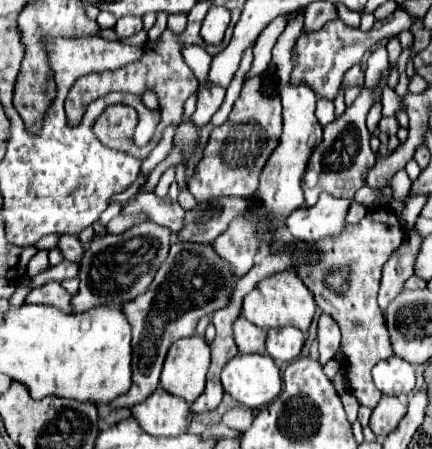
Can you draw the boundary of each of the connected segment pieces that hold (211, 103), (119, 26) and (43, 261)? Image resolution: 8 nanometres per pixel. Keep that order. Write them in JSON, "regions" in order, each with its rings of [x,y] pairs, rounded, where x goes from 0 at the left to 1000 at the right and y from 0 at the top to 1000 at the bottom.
{"regions":[[[[465,194],[470,203],[461,207],[461,220],[456,220],[454,247],[438,263],[456,281],[470,281],[488,256],[512,238],[516,220],[521,220],[521,198],[512,194]]],[[[308,33],[271,42],[271,51],[266,51],[266,73],[271,73],[275,87],[294,87],[294,82],[303,82],[308,73],[317,73],[326,65],[331,65],[331,47],[313,42]]],[[[100,555],[100,559],[86,559],[81,568],[76,568],[76,577],[67,581],[67,590],[63,590],[63,604],[67,604],[67,612],[72,617],[81,617],[86,608],[95,608],[95,604],[104,604],[113,595],[113,581],[109,581],[109,559]]]]}

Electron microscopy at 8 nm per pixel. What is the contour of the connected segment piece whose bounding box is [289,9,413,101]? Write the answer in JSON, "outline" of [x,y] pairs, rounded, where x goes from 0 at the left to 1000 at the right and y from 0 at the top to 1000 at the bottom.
{"outline":[[[919,20],[910,33],[882,42],[882,47],[868,47],[863,65],[859,69],[836,69],[836,65],[817,65],[808,56],[799,56],[789,42],[775,42],[766,51],[757,51],[743,69],[725,73],[725,78],[711,78],[701,73],[688,96],[683,96],[683,109],[688,109],[688,145],[678,149],[674,158],[674,176],[669,185],[674,189],[711,189],[720,194],[729,207],[738,203],[738,189],[743,189],[743,212],[762,225],[775,225],[780,216],[780,203],[785,203],[785,189],[789,189],[789,176],[794,176],[794,163],[817,145],[817,140],[831,140],[840,118],[868,100],[868,96],[887,96],[914,78],[924,78],[928,69],[942,69],[951,60],[951,33],[938,29],[933,20]]]}

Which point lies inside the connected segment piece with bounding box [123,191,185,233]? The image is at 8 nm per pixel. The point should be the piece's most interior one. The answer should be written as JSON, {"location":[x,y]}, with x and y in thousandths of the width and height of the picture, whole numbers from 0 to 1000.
{"location":[373,468]}

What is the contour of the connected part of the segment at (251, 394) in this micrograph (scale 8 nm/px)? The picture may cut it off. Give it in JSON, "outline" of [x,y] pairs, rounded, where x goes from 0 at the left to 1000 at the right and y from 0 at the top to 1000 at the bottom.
{"outline":[[[549,791],[512,831],[516,866],[576,911],[618,906],[655,862],[641,808],[623,791]]]}

